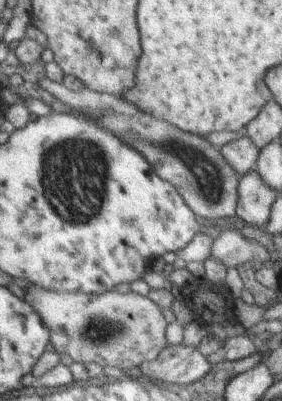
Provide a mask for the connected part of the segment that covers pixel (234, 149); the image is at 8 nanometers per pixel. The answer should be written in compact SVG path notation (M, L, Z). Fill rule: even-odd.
M248 136L233 140L219 149L239 176L256 168L260 148L257 148Z

